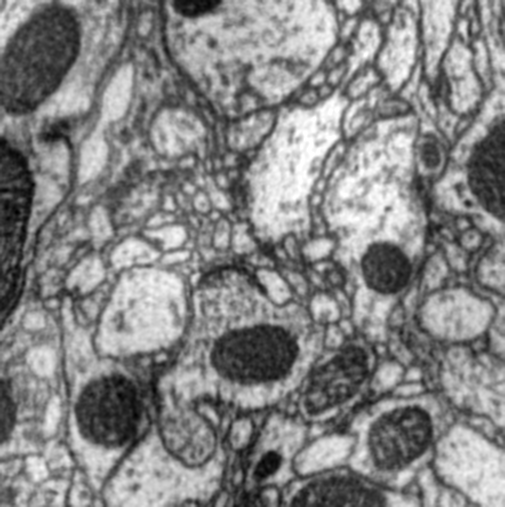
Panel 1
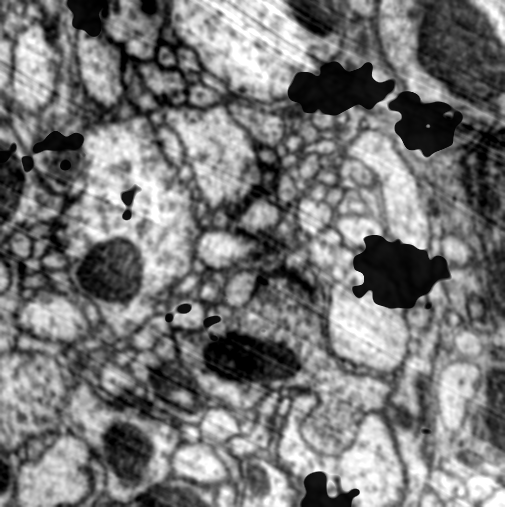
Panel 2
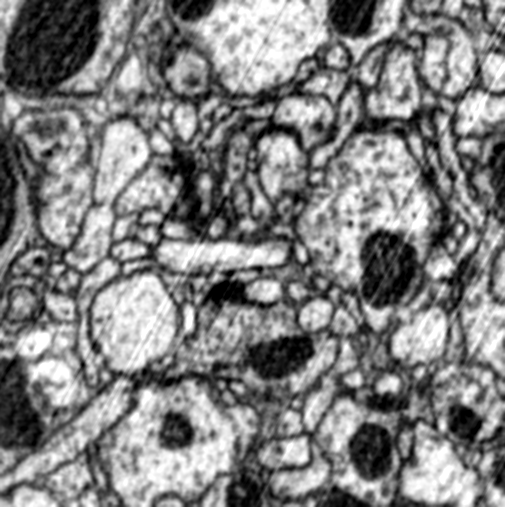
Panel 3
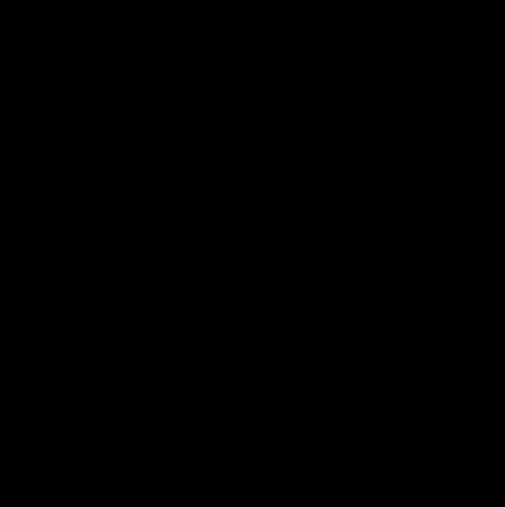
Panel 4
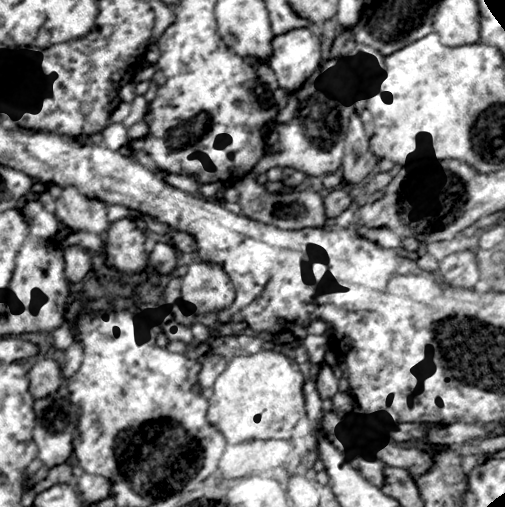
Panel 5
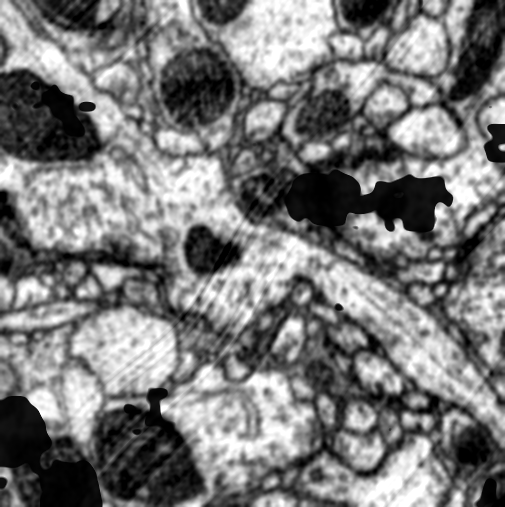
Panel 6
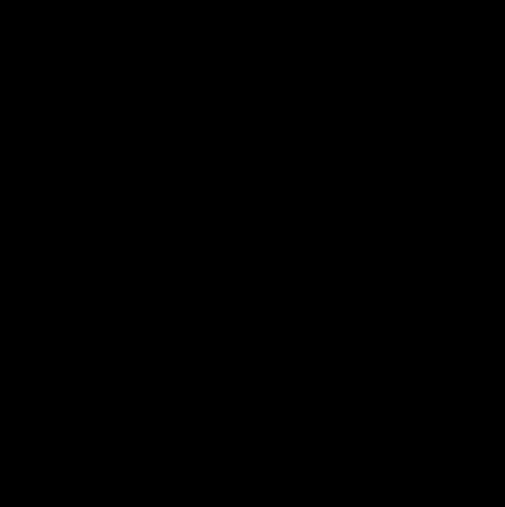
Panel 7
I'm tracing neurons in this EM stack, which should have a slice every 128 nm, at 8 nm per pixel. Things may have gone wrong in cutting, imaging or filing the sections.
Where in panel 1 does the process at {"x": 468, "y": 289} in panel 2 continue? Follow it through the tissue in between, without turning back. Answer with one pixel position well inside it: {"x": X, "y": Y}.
{"x": 50, "y": 284}

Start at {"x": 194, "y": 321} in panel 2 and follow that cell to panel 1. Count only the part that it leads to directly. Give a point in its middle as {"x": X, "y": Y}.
{"x": 323, "y": 307}

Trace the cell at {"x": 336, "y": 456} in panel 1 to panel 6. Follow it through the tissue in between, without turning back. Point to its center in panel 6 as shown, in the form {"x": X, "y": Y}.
{"x": 274, "y": 506}

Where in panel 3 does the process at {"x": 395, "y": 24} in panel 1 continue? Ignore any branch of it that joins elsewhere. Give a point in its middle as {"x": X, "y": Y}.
{"x": 398, "y": 96}

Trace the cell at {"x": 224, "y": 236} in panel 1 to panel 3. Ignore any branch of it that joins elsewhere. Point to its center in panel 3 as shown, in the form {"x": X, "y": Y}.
{"x": 241, "y": 141}

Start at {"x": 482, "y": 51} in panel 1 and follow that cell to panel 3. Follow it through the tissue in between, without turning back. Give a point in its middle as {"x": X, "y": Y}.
{"x": 495, "y": 69}

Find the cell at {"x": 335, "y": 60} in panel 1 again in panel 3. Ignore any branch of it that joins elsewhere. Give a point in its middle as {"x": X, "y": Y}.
{"x": 311, "y": 67}

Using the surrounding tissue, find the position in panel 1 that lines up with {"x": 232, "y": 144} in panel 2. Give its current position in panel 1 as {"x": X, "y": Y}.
{"x": 274, "y": 159}

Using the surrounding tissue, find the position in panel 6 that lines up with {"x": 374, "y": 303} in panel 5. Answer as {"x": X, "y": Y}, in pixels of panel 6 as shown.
{"x": 135, "y": 191}

